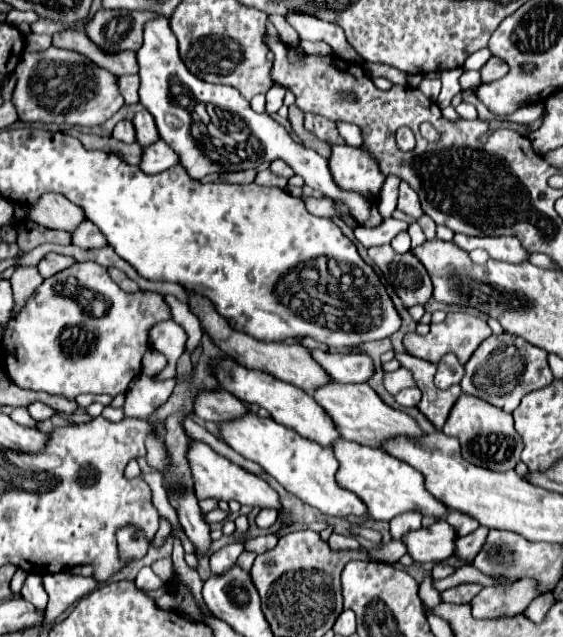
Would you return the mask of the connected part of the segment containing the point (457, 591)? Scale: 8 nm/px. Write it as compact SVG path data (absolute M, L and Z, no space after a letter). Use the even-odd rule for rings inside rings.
M462 583L462 585L454 587L454 589L442 591L442 601L462 605L462 603L468 603L480 589L482 589L482 585L478 585L478 583Z

